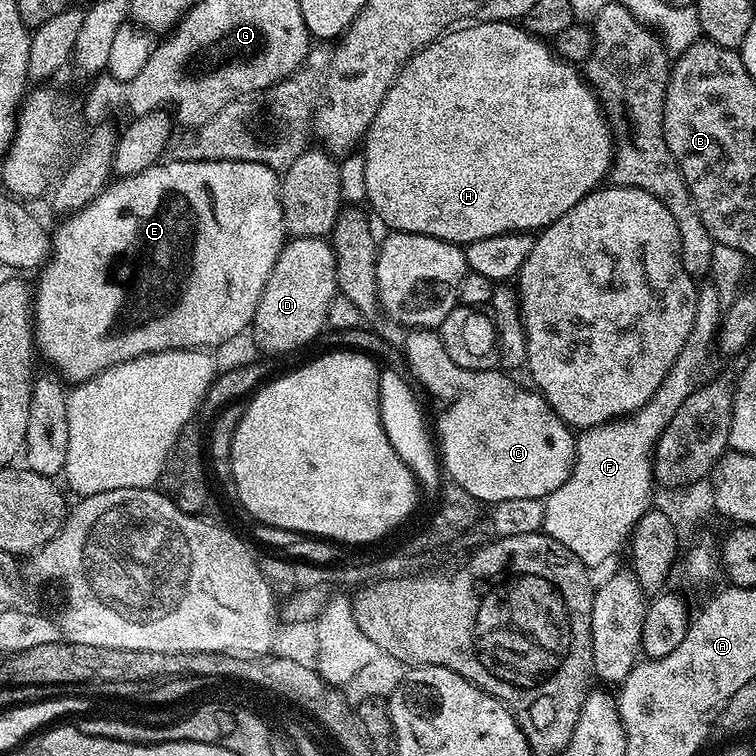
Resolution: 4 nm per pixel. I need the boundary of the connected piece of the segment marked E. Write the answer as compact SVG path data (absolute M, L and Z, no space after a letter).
M171 158L133 176L113 179L87 206L65 215L56 232L54 228L51 233L50 259L39 269L40 281L34 284L34 344L39 355L41 352L65 381L79 382L94 378L115 364L145 356L147 352L164 352L168 348L212 350L228 338L245 331L252 323L262 298L262 290L286 243L280 182L281 177L276 170L258 162L178 161Z

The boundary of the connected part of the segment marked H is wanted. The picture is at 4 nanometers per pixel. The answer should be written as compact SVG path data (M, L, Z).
M491 20L489 24L469 23L467 26L457 27L455 30L449 30L444 33L440 39L435 40L432 44L425 45L424 49L417 52L411 60L407 61L401 67L395 82L390 86L386 98L381 100L378 114L374 114L374 122L364 133L362 149L364 148L364 192L368 195L368 200L372 203L372 208L385 220L389 229L398 232L409 232L410 234L422 234L423 236L433 236L439 240L445 240L451 244L466 245L470 242L478 242L482 238L494 238L503 232L530 232L535 233L537 230L549 228L570 206L578 206L586 194L596 191L605 183L606 177L612 170L612 154L614 151L614 132L610 127L610 121L596 95L592 91L592 85L584 79L581 69L577 65L568 63L561 56L557 56L551 47L541 37L531 34L524 26L516 22L505 22L503 20Z

